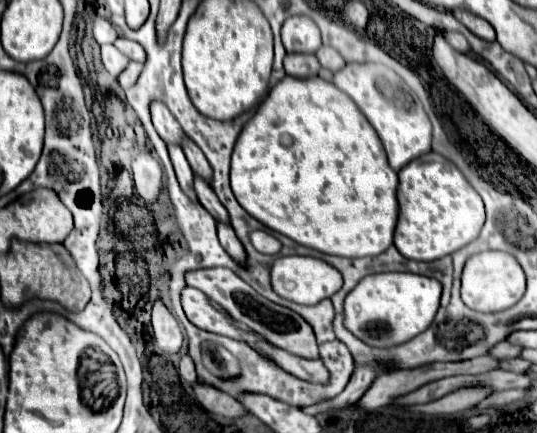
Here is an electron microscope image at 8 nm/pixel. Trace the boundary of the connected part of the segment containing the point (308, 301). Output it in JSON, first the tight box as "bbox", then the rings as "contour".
{"bbox":[271,256,341,306],"contour":[[[285,256],[277,258],[271,266],[271,286],[273,292],[285,300],[291,300],[295,304],[305,304],[305,306],[315,306],[325,298],[331,298],[341,286],[341,274],[329,266],[327,262],[311,256]]]}

